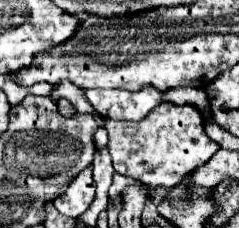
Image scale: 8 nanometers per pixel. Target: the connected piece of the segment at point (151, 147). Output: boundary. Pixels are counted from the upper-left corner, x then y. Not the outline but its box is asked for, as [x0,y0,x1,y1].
[105,104,219,188]

